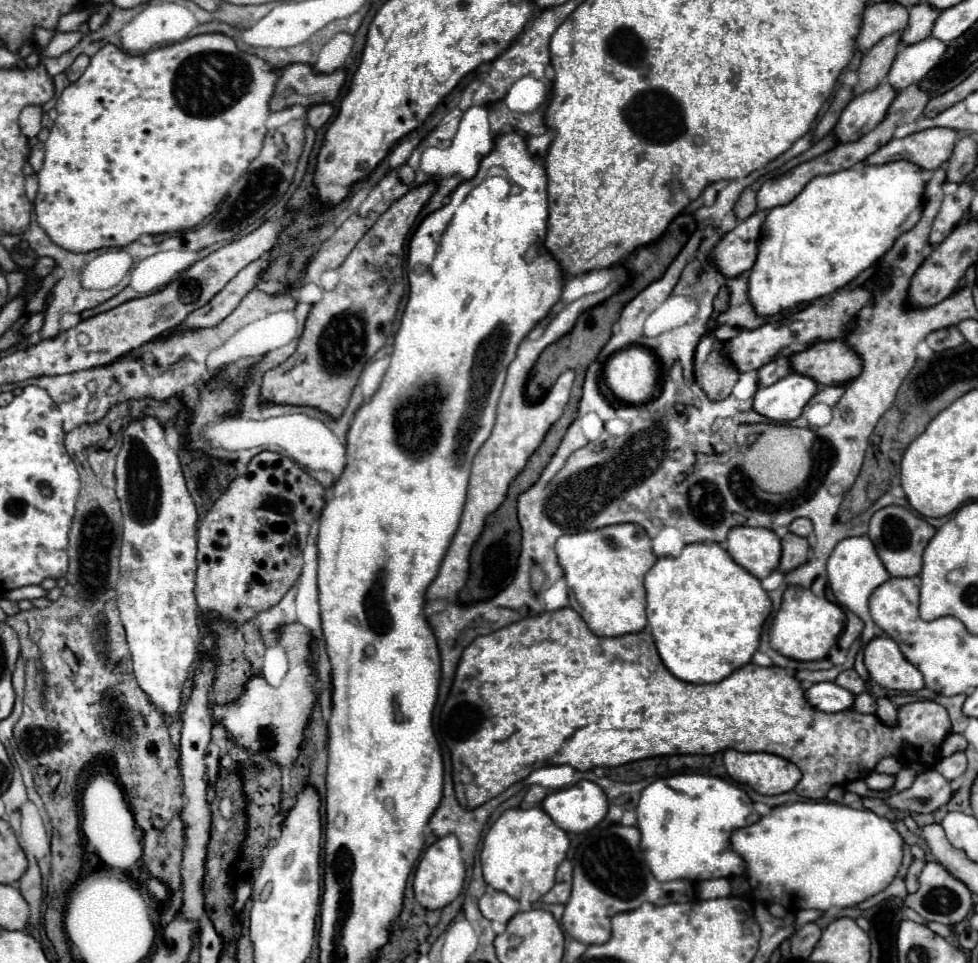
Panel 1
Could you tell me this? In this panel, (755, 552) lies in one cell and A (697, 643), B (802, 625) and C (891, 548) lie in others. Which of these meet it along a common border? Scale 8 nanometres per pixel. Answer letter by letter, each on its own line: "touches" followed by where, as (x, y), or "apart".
A: touches (741, 565)
B: apart
C: apart

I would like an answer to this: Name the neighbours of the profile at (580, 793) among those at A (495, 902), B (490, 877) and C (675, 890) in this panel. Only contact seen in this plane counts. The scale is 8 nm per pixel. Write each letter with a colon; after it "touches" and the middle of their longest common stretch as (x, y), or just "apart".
A: apart
B: touches (554, 822)
C: touches (593, 827)

